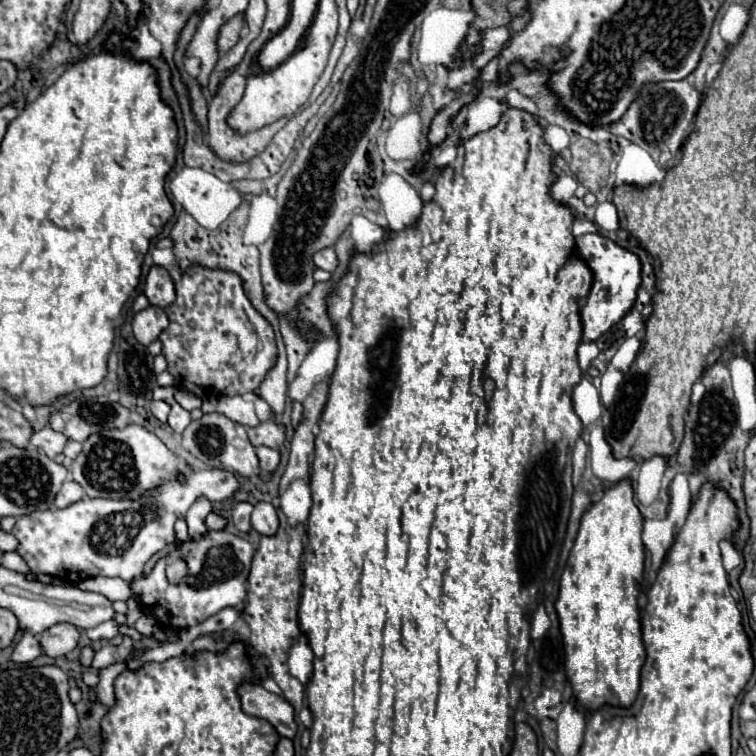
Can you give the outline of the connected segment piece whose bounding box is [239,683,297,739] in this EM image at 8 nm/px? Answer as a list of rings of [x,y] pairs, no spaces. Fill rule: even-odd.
[[[243,683],[239,685],[239,699],[247,715],[269,721],[281,737],[295,737],[297,725],[293,719],[293,707],[281,695],[269,693],[255,683]]]

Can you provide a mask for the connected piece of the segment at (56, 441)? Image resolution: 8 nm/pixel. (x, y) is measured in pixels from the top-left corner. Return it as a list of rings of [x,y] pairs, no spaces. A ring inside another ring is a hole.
[[[51,427],[35,431],[33,437],[31,437],[33,447],[41,449],[43,453],[47,453],[47,457],[51,457],[51,459],[55,459],[63,451],[63,447],[67,445],[67,441],[69,439],[63,437],[63,433],[55,433]]]

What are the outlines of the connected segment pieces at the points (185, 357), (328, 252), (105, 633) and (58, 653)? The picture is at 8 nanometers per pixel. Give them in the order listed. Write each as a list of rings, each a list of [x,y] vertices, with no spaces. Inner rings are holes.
[[[193,265],[183,273],[181,281],[175,283],[177,299],[169,307],[165,307],[165,313],[169,315],[171,323],[159,335],[159,339],[163,343],[163,355],[169,363],[167,371],[173,375],[175,385],[179,389],[191,391],[201,399],[211,395],[243,395],[243,393],[255,391],[261,383],[261,379],[253,379],[253,371],[249,369],[257,353],[257,333],[253,325],[249,323],[243,311],[243,305],[237,301],[233,293],[233,287],[239,287],[237,283],[239,281],[233,273],[219,271],[219,269],[211,271],[211,269]]]
[[[329,247],[329,249],[323,249],[323,251],[319,251],[319,253],[315,253],[313,261],[315,261],[315,265],[317,265],[319,269],[325,269],[325,271],[335,271],[337,265],[339,265],[337,253],[335,253],[335,249],[331,249],[331,247]]]
[[[105,621],[93,629],[87,631],[87,637],[91,641],[99,641],[99,639],[105,639],[105,641],[113,641],[115,637],[119,635],[119,625],[117,621]]]
[[[59,623],[39,635],[39,643],[49,657],[63,657],[79,643],[79,629],[75,625]]]

